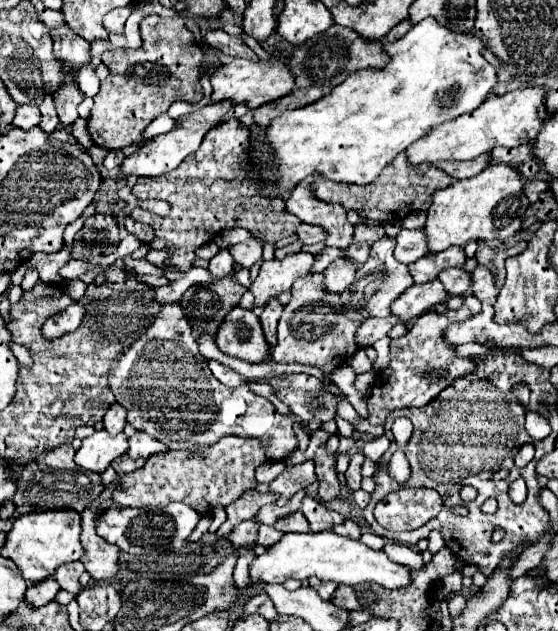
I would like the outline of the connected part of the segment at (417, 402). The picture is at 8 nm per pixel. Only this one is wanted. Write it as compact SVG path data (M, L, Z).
M468 294L464 296L464 306L458 310L448 310L446 314L424 312L414 320L408 334L390 342L390 366L376 376L376 382L368 396L368 422L384 424L386 416L396 408L410 406L426 406L432 402L448 384L454 384L458 378L472 374L476 370L474 358L460 358L456 354L456 346L450 346L444 338L444 330L450 324L464 322L472 318L480 310L480 300Z

